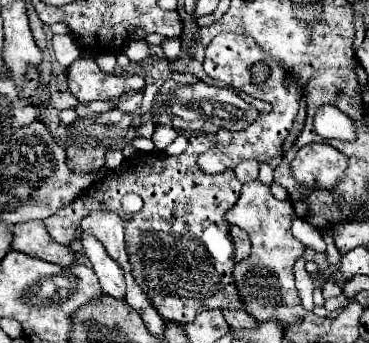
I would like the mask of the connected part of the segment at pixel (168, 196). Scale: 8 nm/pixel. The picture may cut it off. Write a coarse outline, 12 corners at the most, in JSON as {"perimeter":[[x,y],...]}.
{"perimeter":[[182,155],[124,159],[44,219],[70,245],[88,209],[126,219],[132,275],[166,321],[244,309],[226,211],[232,169]]}

